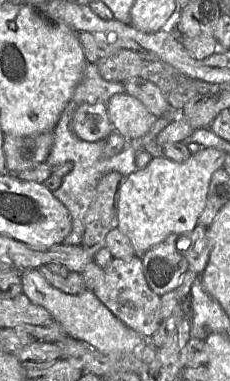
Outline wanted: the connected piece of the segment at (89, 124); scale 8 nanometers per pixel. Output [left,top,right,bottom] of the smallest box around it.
[72,104,114,142]

